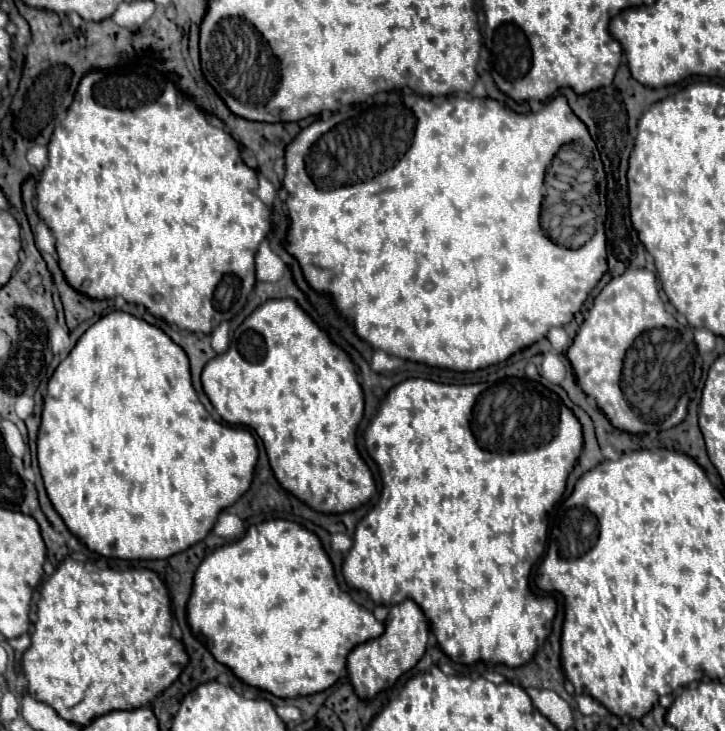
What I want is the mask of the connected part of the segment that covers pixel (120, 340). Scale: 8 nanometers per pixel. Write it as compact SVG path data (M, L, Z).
M109 312L107 316L97 320L77 340L75 348L57 366L57 370L49 380L45 406L43 406L43 420L41 420L39 438L37 438L37 458L39 458L41 476L55 510L61 514L69 530L101 556L123 558L123 560L161 560L161 558L179 554L189 546L201 542L211 532L219 512L235 504L251 486L257 456L259 456L257 442L247 428L235 428L235 426L213 420L213 416L199 402L199 396L191 384L189 358L185 350L177 346L161 328L141 318L135 318L127 312Z

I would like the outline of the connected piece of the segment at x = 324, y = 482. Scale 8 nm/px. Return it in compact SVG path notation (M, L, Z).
M293 298L267 300L247 316L235 330L229 350L205 364L201 382L223 420L257 432L265 444L269 464L279 484L313 510L335 514L349 512L373 496L375 480L357 450L355 436L365 408L365 396L357 380L355 364Z

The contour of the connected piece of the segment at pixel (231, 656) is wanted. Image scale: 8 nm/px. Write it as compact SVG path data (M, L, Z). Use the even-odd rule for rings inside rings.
M275 518L275 520L267 520L267 522L261 522L261 524L255 524L251 526L243 538L239 538L237 542L231 542L231 544L225 544L221 548L217 548L213 554L209 554L197 568L195 572L195 582L193 582L193 592L191 592L191 598L189 598L189 604L187 604L187 618L189 618L189 624L191 624L191 630L197 634L197 636L203 636L209 644L209 650L211 654L215 656L217 662L229 666L237 678L241 678L243 682L251 684L251 686L257 686L257 688L263 688L263 690L269 690L271 694L279 696L279 698L295 698L295 696L307 696L307 694L315 694L315 692L321 692L321 690L327 690L329 686L333 686L341 672L345 670L345 664L347 664L347 656L349 652L359 644L359 642L367 642L371 638L379 638L385 630L385 624L379 622L371 610L363 608L361 604L357 604L349 592L341 590L337 578L335 578L335 570L333 570L333 562L331 558L327 556L321 540L317 534L309 532L305 526L297 524L297 522L291 522L291 520L281 520L281 518Z

